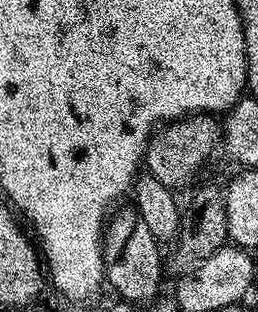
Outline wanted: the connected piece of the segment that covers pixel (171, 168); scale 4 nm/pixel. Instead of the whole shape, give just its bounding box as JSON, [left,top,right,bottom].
[145,114,221,191]

